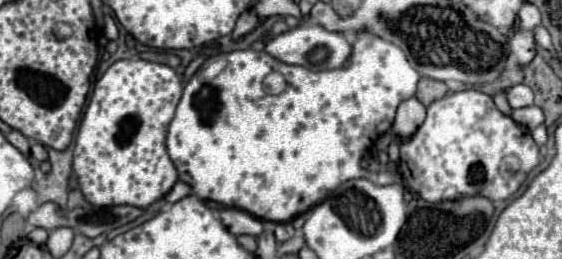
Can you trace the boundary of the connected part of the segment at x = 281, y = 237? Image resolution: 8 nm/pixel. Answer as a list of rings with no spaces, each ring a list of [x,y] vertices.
[[[277,223],[275,225],[275,237],[277,237],[277,243],[283,243],[287,239],[291,239],[295,235],[295,227],[291,223]]]

